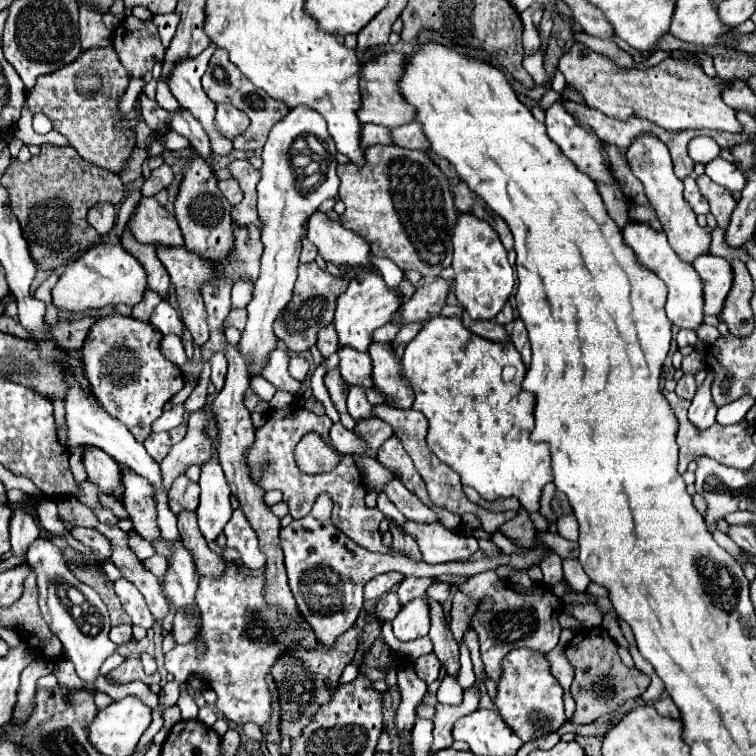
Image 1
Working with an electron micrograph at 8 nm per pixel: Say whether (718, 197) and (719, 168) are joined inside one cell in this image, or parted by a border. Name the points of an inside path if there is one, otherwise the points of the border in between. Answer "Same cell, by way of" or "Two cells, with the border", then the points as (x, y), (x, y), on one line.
Two cells, with the border (705, 174), (714, 183), (733, 192)

